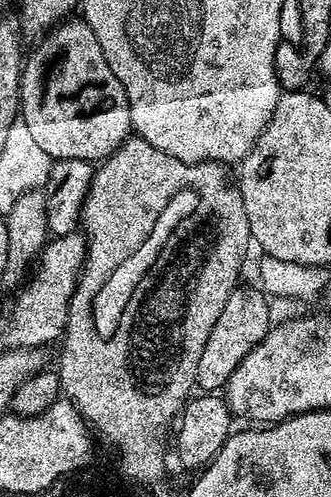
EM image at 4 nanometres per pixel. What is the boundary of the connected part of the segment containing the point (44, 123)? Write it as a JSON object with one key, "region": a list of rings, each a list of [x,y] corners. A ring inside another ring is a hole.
{"region":[[[67,19],[55,25],[39,40],[42,42],[31,53],[29,50],[22,66],[20,117],[28,125],[37,146],[54,161],[84,159],[91,163],[101,163],[131,136],[130,104],[120,79],[112,75],[112,67],[108,67],[108,59],[104,59],[104,51],[100,51],[100,39],[96,39],[96,31],[88,27],[85,19],[74,20]],[[42,68],[50,69],[43,85]]]}

